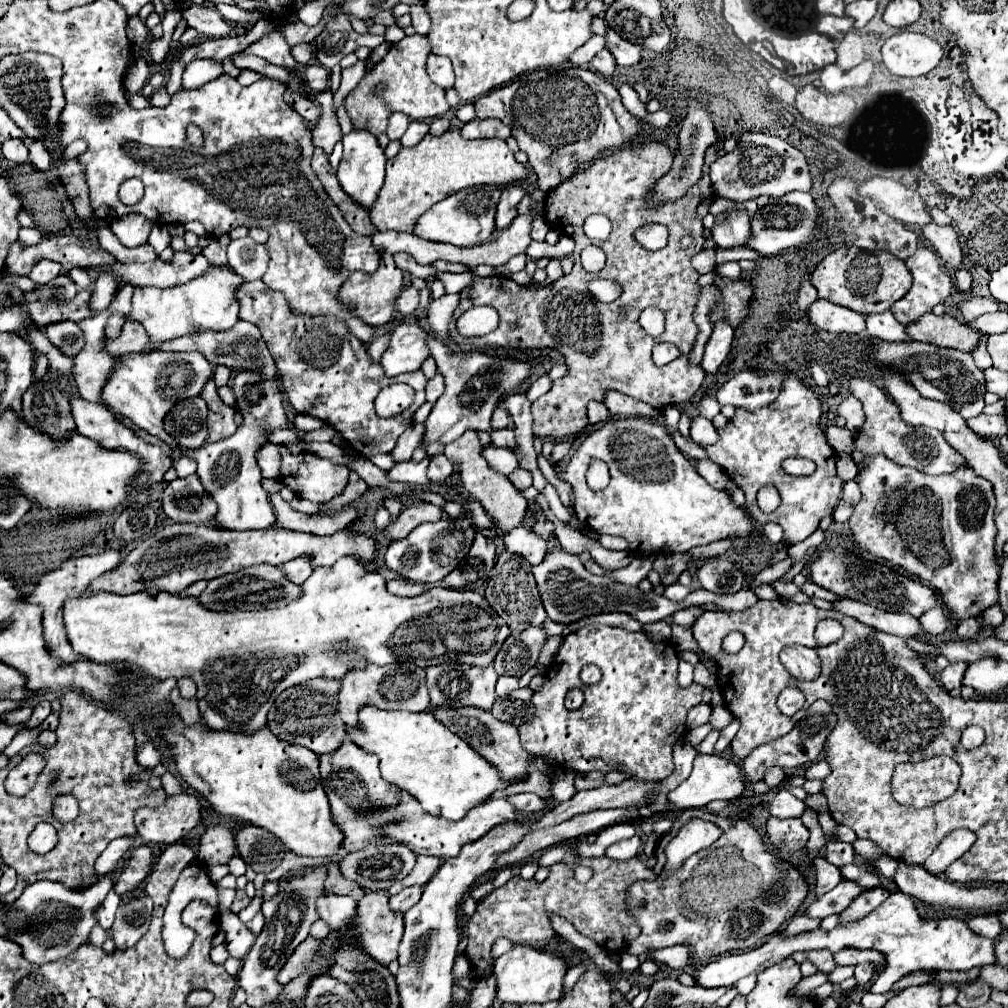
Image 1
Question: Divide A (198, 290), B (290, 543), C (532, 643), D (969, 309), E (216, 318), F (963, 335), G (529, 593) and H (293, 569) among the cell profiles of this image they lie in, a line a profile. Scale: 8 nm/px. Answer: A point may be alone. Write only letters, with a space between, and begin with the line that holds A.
A E
B
C
D
F
G
H

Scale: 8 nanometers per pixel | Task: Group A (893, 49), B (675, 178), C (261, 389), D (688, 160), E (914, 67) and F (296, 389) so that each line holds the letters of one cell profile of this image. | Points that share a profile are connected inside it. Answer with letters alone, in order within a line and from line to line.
A E
B D
C
F

